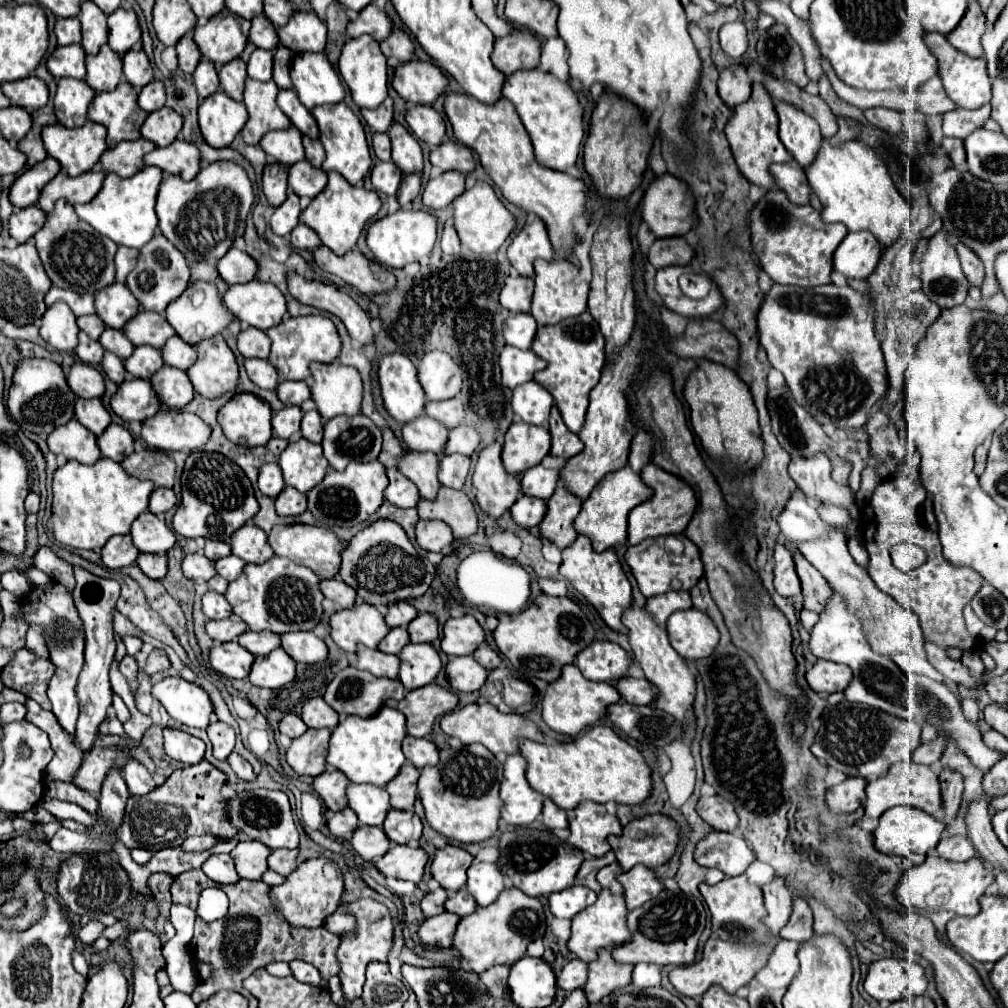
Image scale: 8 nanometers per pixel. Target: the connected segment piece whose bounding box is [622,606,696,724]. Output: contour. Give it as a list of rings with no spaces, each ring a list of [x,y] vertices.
[[[636,606],[628,608],[628,612],[622,616],[622,622],[628,628],[628,638],[630,638],[630,646],[634,652],[634,660],[644,670],[646,680],[656,688],[654,708],[674,716],[676,724],[682,724],[686,710],[694,704],[696,682],[694,682],[692,670],[684,662],[684,658],[670,646],[666,630],[662,626],[658,626],[652,620],[652,616],[648,616],[648,612],[644,612],[644,608],[636,608]]]

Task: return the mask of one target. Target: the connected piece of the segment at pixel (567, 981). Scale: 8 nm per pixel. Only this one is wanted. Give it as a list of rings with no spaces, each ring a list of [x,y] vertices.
[[[570,960],[558,974],[558,988],[562,988],[564,992],[582,988],[586,984],[586,976],[586,964],[582,960]]]

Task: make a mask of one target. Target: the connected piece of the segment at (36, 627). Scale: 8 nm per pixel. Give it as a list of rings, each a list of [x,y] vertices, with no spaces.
[[[32,624],[28,628],[26,646],[28,646],[28,650],[36,652],[38,656],[46,656],[48,654],[48,648],[46,648],[46,642],[44,642],[44,628],[40,624]]]

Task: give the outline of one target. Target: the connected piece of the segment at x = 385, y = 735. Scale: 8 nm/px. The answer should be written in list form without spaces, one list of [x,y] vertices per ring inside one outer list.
[[[388,706],[380,708],[380,712],[376,716],[370,718],[360,718],[360,716],[342,716],[340,724],[332,730],[332,738],[330,738],[330,750],[326,756],[326,762],[340,770],[350,782],[368,782],[374,786],[386,786],[400,770],[402,762],[404,762],[404,754],[402,754],[402,738],[406,736],[406,718],[402,712],[392,710]]]

